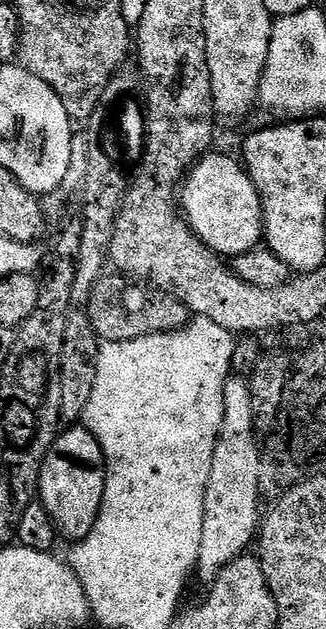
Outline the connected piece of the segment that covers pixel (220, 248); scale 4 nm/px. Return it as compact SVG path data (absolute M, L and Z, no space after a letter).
M209 152L194 161L191 177L190 172L186 177L183 200L181 196L182 215L187 227L212 252L223 258L245 255L261 240L263 208L259 205L259 195L247 169L236 157L234 160L223 152Z

